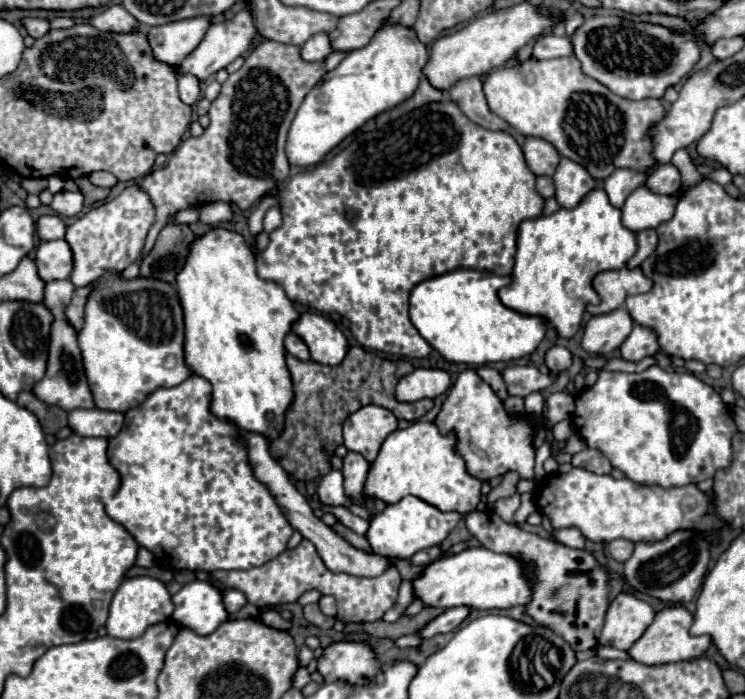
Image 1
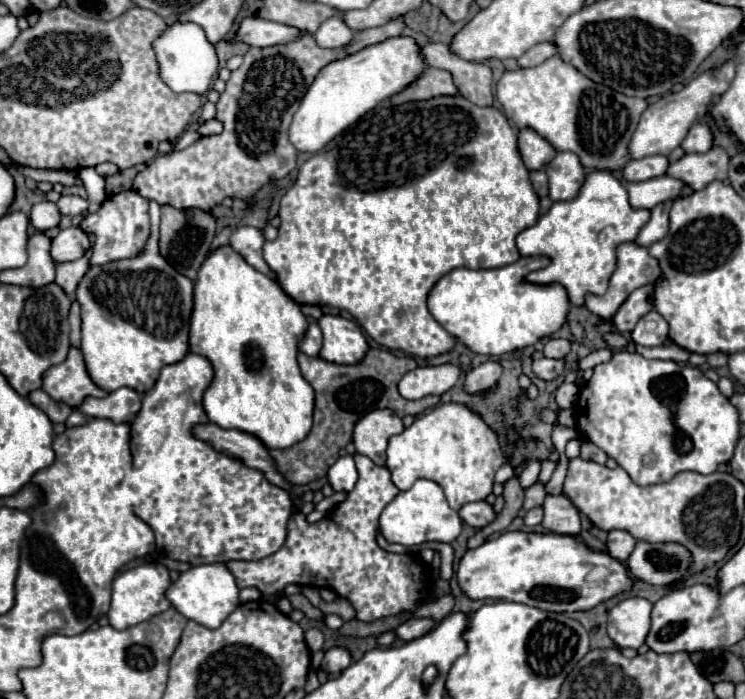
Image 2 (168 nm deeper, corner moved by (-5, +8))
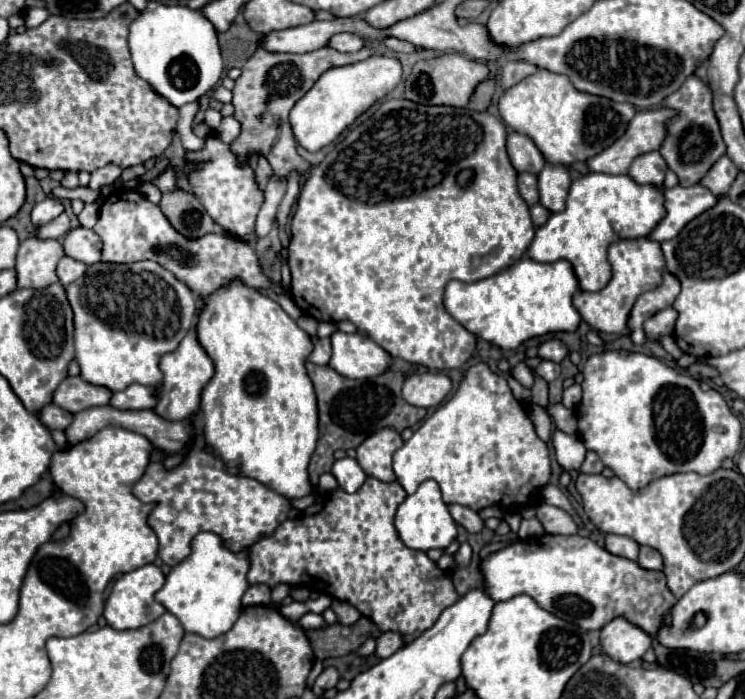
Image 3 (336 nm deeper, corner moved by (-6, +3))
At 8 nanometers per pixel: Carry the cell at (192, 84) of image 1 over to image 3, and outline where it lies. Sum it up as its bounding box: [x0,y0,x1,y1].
[128,3,224,107]

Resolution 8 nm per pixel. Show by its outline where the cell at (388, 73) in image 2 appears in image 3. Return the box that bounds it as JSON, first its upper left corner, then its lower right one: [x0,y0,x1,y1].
[290,55,402,151]

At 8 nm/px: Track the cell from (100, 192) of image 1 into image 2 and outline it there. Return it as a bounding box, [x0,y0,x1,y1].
[107,170,135,194]

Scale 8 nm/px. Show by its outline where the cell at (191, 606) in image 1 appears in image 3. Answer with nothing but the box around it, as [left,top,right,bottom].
[156,533,248,639]

